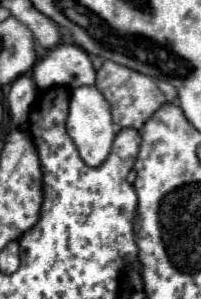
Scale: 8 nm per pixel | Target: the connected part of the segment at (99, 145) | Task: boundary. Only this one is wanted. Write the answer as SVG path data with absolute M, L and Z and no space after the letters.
M80 86L78 90L72 92L72 96L70 96L70 114L68 114L66 130L68 130L70 138L74 140L74 144L78 146L80 158L88 166L98 168L98 166L102 166L106 162L106 158L110 156L112 144L114 144L116 126L114 126L112 116L110 116L110 104L98 92L96 86Z

